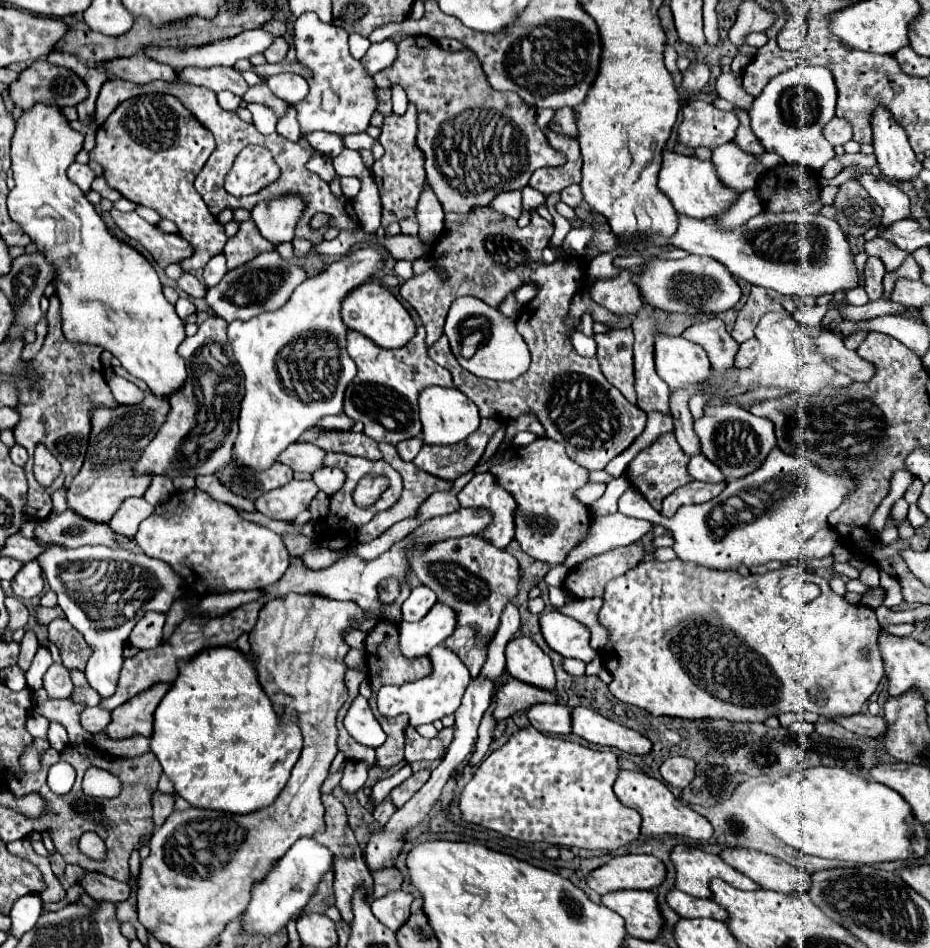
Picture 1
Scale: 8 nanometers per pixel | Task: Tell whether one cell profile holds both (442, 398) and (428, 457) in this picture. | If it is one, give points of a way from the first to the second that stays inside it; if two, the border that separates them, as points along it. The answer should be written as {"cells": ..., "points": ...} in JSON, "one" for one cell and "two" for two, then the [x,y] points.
{"cells":"two","points":[[423,444],[437,446],[455,445],[476,432],[476,429],[480,426],[481,418]]}

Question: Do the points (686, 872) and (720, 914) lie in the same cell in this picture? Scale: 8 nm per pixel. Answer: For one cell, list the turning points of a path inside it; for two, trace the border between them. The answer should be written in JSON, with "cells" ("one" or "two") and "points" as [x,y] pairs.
{"cells":"two","points":[[675,888],[679,889],[680,891],[683,891],[684,893],[688,893],[688,895],[691,895],[692,897],[699,897],[702,899],[712,898]]}

